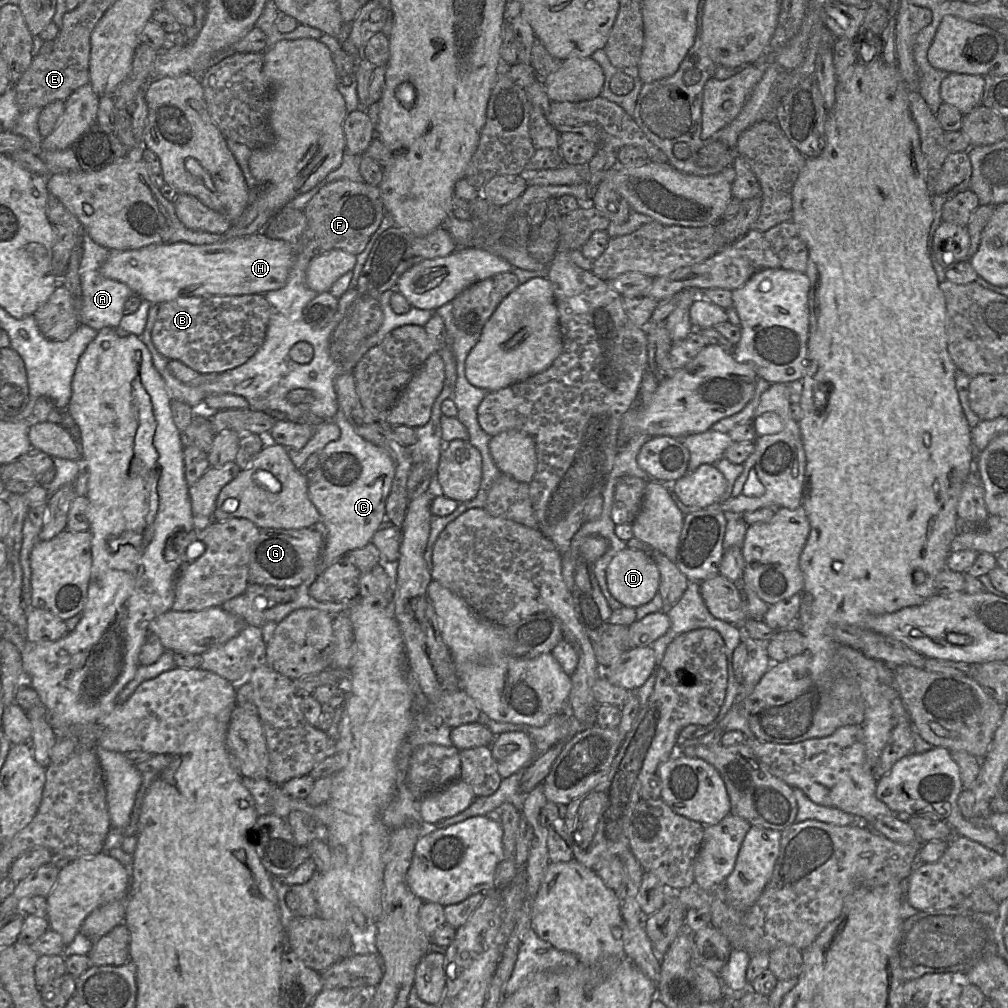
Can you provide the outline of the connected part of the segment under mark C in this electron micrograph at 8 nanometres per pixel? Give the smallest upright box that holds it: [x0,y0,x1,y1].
[307,409,394,575]

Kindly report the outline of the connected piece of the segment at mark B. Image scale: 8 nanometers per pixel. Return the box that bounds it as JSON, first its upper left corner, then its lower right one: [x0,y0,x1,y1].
[151,294,270,374]

